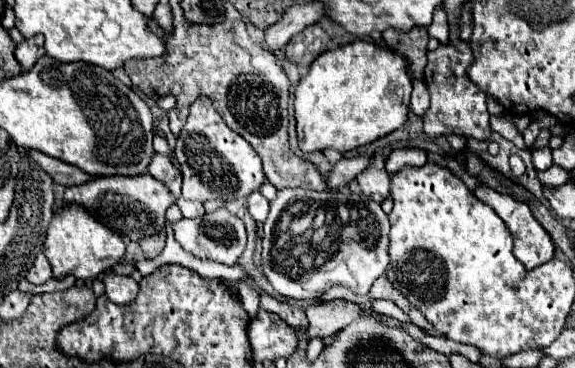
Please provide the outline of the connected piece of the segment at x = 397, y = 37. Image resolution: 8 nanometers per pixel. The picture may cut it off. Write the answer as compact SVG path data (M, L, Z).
M412 28L410 32L398 32L398 30L386 30L382 34L386 46L398 54L402 54L408 60L408 66L414 74L414 78L422 78L424 66L426 66L426 44L428 44L428 32L426 28Z

